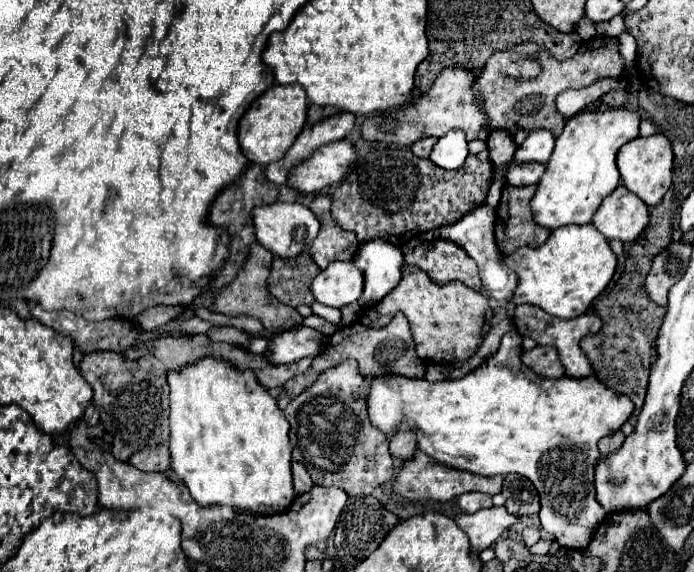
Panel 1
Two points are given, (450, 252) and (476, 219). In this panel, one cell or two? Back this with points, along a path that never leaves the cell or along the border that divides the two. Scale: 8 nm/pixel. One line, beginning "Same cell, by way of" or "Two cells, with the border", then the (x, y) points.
Two cells, with the border (440, 237), (455, 242), (471, 258), (476, 260), (483, 291)

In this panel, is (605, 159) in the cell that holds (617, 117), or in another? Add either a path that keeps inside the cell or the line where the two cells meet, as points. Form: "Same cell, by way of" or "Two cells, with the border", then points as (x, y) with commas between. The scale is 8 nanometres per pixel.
Same cell, by way of (610, 138)

